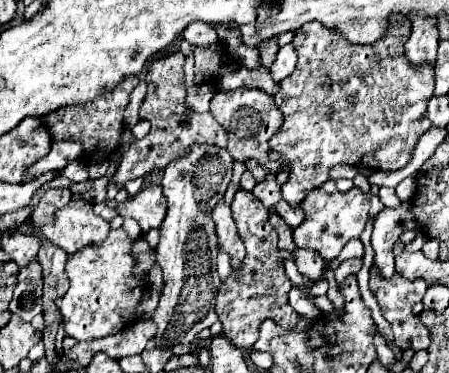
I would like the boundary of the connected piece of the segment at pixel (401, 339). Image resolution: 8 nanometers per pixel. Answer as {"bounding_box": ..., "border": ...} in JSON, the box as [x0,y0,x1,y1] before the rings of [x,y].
{"bounding_box":[369,266,431,351],"border":[[[372,266],[370,270],[369,287],[373,291],[373,295],[377,297],[377,303],[385,315],[385,319],[391,323],[393,333],[395,333],[395,345],[399,349],[411,349],[411,351],[419,351],[419,349],[427,349],[431,343],[429,337],[429,329],[421,323],[419,315],[413,313],[413,305],[419,303],[427,291],[427,283],[423,279],[401,279],[401,275],[393,275],[393,279],[381,279],[379,271]]]}

